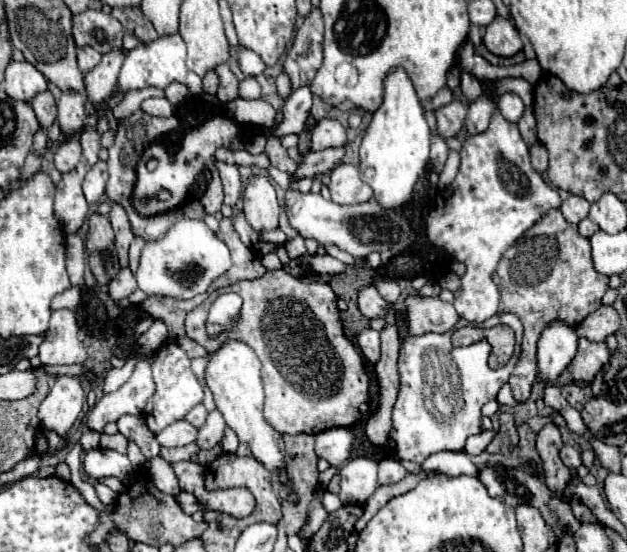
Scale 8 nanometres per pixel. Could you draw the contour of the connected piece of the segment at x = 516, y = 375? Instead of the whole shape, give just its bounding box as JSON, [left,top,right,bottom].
[492,209,610,403]

